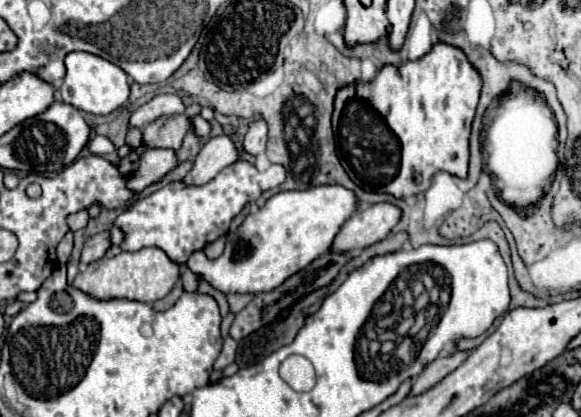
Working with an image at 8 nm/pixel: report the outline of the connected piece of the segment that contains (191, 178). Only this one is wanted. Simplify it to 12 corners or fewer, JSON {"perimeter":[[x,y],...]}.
{"perimeter":[[225,134],[209,138],[185,176],[205,184],[239,160],[239,150]]}

